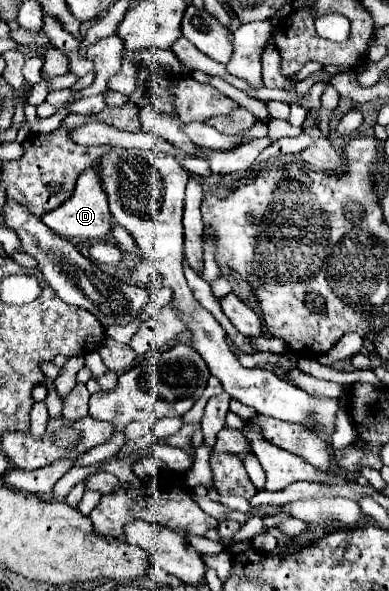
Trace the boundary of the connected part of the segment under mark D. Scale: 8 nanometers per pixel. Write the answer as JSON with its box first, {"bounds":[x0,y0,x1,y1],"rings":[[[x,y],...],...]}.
{"bounds":[42,166,112,240],"rings":[[[94,166],[84,170],[78,176],[76,188],[72,196],[68,198],[68,202],[64,202],[52,212],[46,212],[42,216],[42,222],[64,238],[84,238],[84,240],[106,240],[108,238],[112,220],[110,220],[110,210],[106,206],[106,194],[102,194],[102,182],[98,182],[98,176],[94,174]]]}

